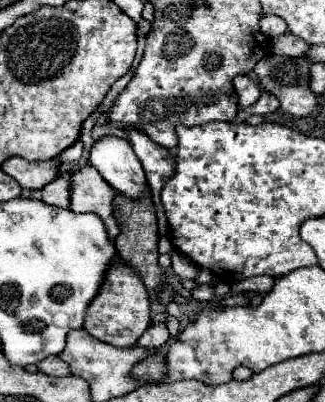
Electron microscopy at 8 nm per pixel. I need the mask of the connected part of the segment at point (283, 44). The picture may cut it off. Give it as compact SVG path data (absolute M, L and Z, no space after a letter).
M284 32L282 36L272 40L272 50L270 52L280 54L280 56L304 56L306 50L308 50L308 44L302 38L294 36L290 32Z

